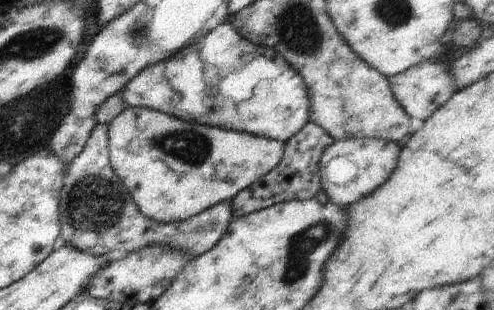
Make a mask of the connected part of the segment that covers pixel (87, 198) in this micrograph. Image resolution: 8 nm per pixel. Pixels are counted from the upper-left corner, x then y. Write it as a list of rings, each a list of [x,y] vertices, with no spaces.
[[[99,122],[94,125],[81,153],[66,167],[58,210],[60,235],[66,245],[92,256],[126,255],[153,244],[182,249],[193,259],[213,249],[235,219],[232,200],[214,205],[180,222],[164,224],[144,216],[110,166],[108,124]]]

